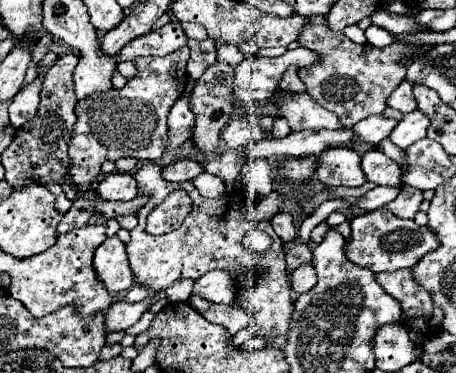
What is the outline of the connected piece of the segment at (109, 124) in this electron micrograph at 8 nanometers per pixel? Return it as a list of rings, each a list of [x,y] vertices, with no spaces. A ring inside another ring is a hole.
[[[187,46],[163,58],[149,56],[133,60],[137,66],[137,74],[127,80],[121,90],[111,88],[111,92],[99,92],[99,96],[87,96],[87,100],[77,102],[75,132],[71,132],[69,140],[71,168],[67,170],[67,174],[73,184],[79,186],[79,190],[91,188],[97,182],[101,166],[107,160],[115,162],[127,156],[139,160],[161,158],[167,146],[167,116],[175,100],[185,92],[187,60]]]

